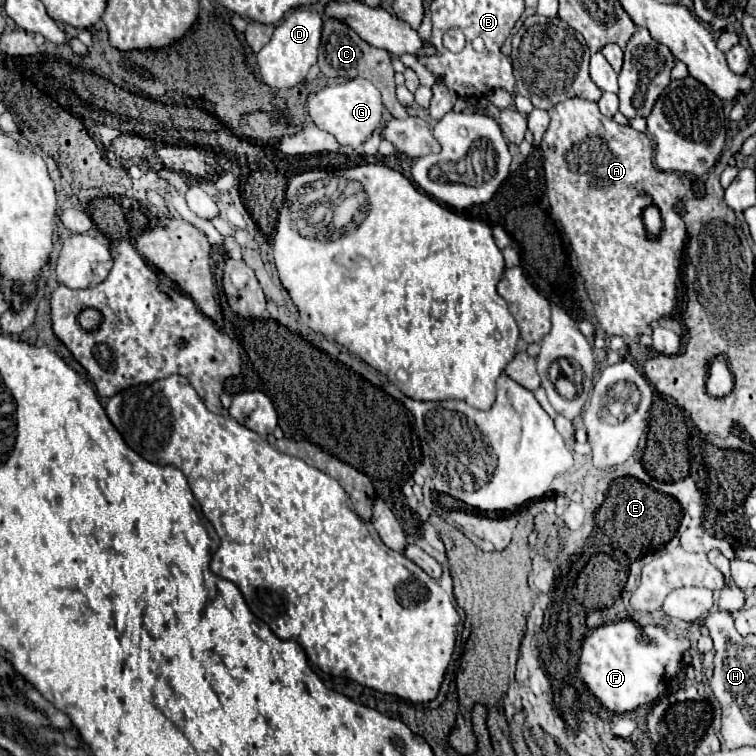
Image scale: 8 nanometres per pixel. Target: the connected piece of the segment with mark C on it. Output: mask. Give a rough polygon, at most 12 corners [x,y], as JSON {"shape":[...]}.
{"shape":[[324,18],[318,66],[328,78],[370,80],[394,118],[386,50],[366,44],[346,22]]}

